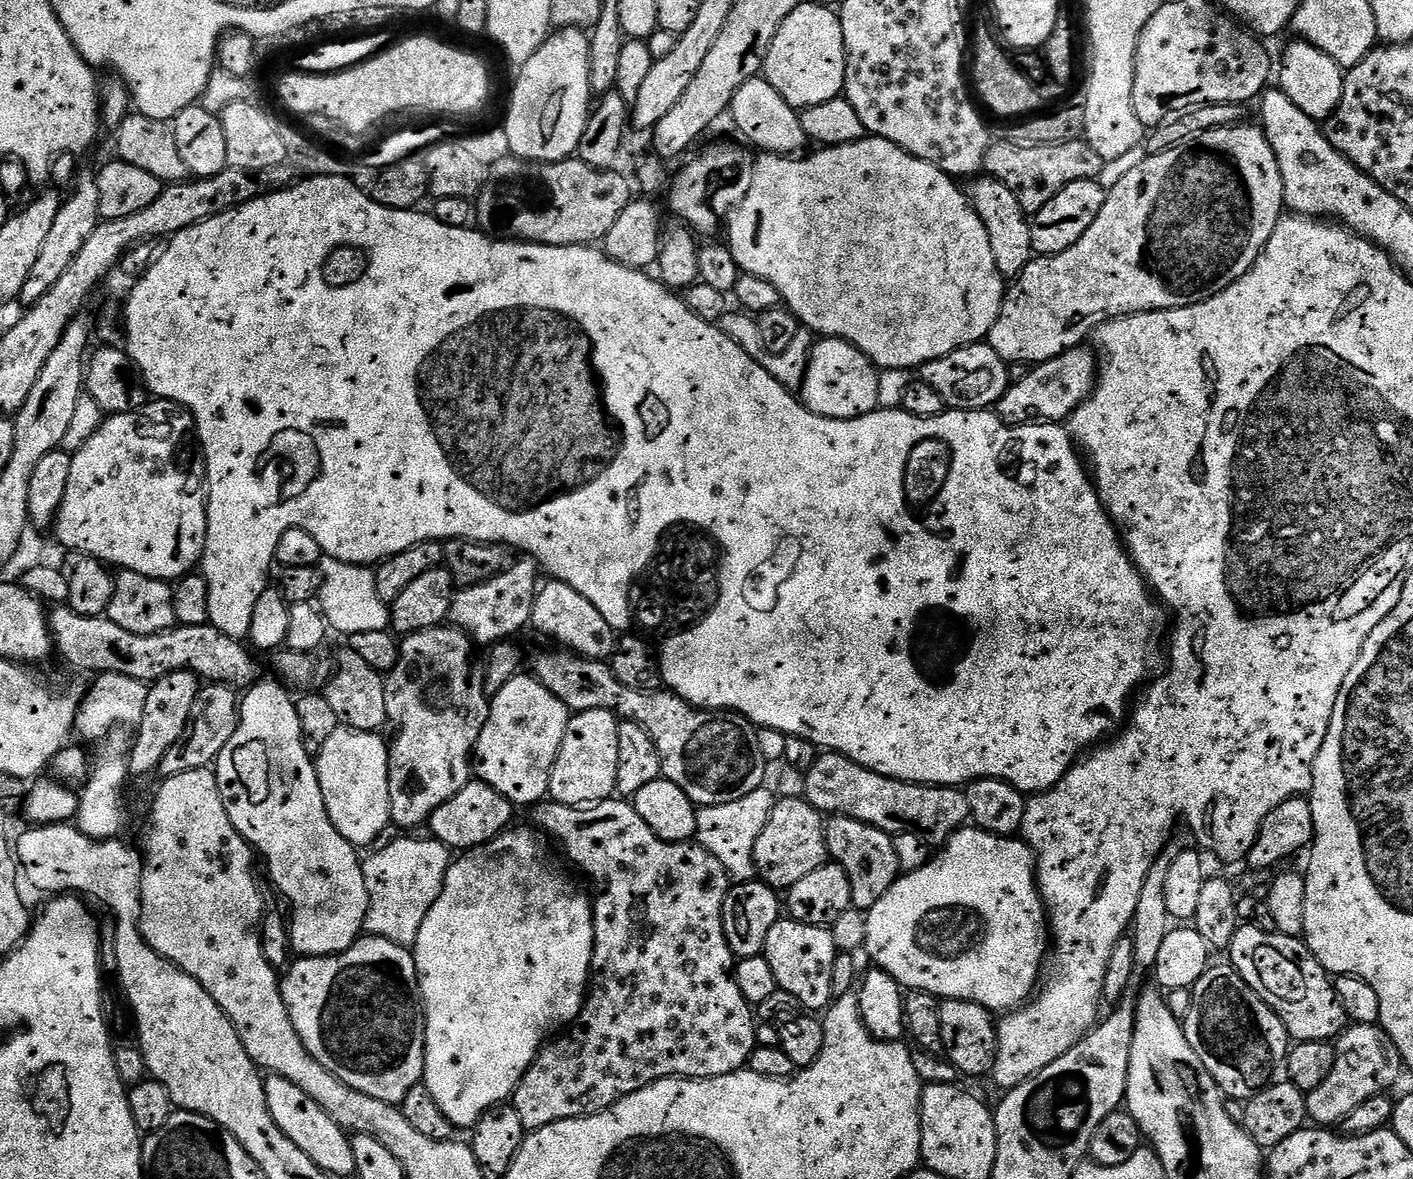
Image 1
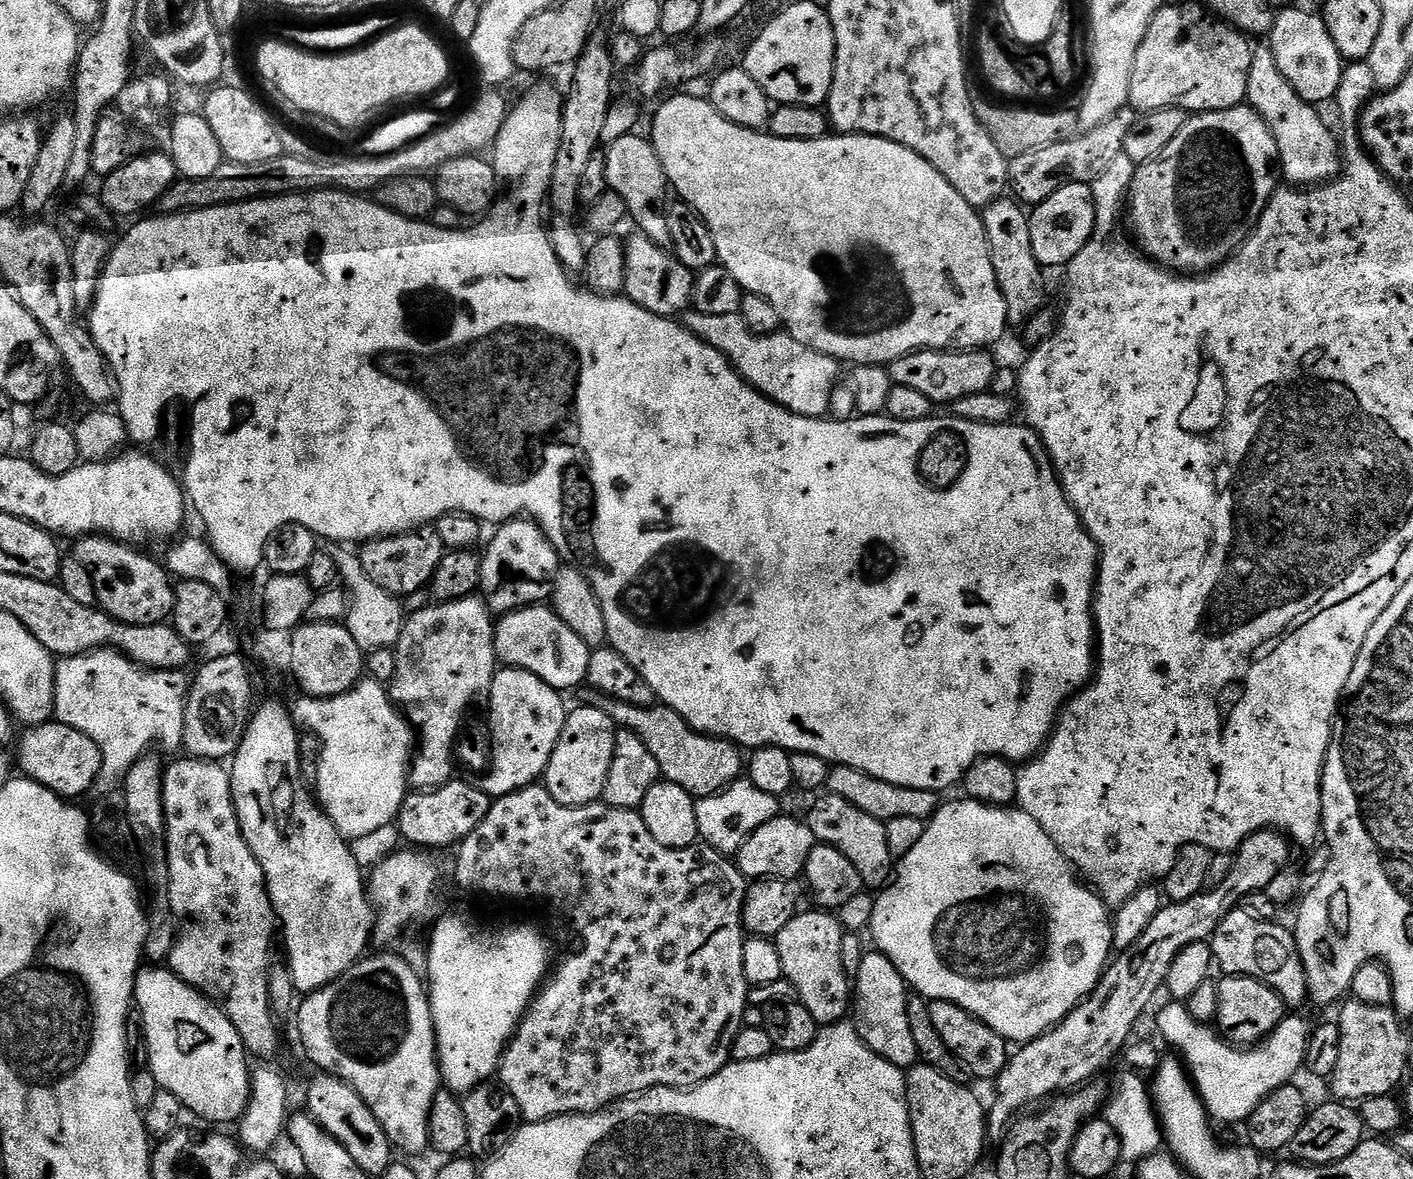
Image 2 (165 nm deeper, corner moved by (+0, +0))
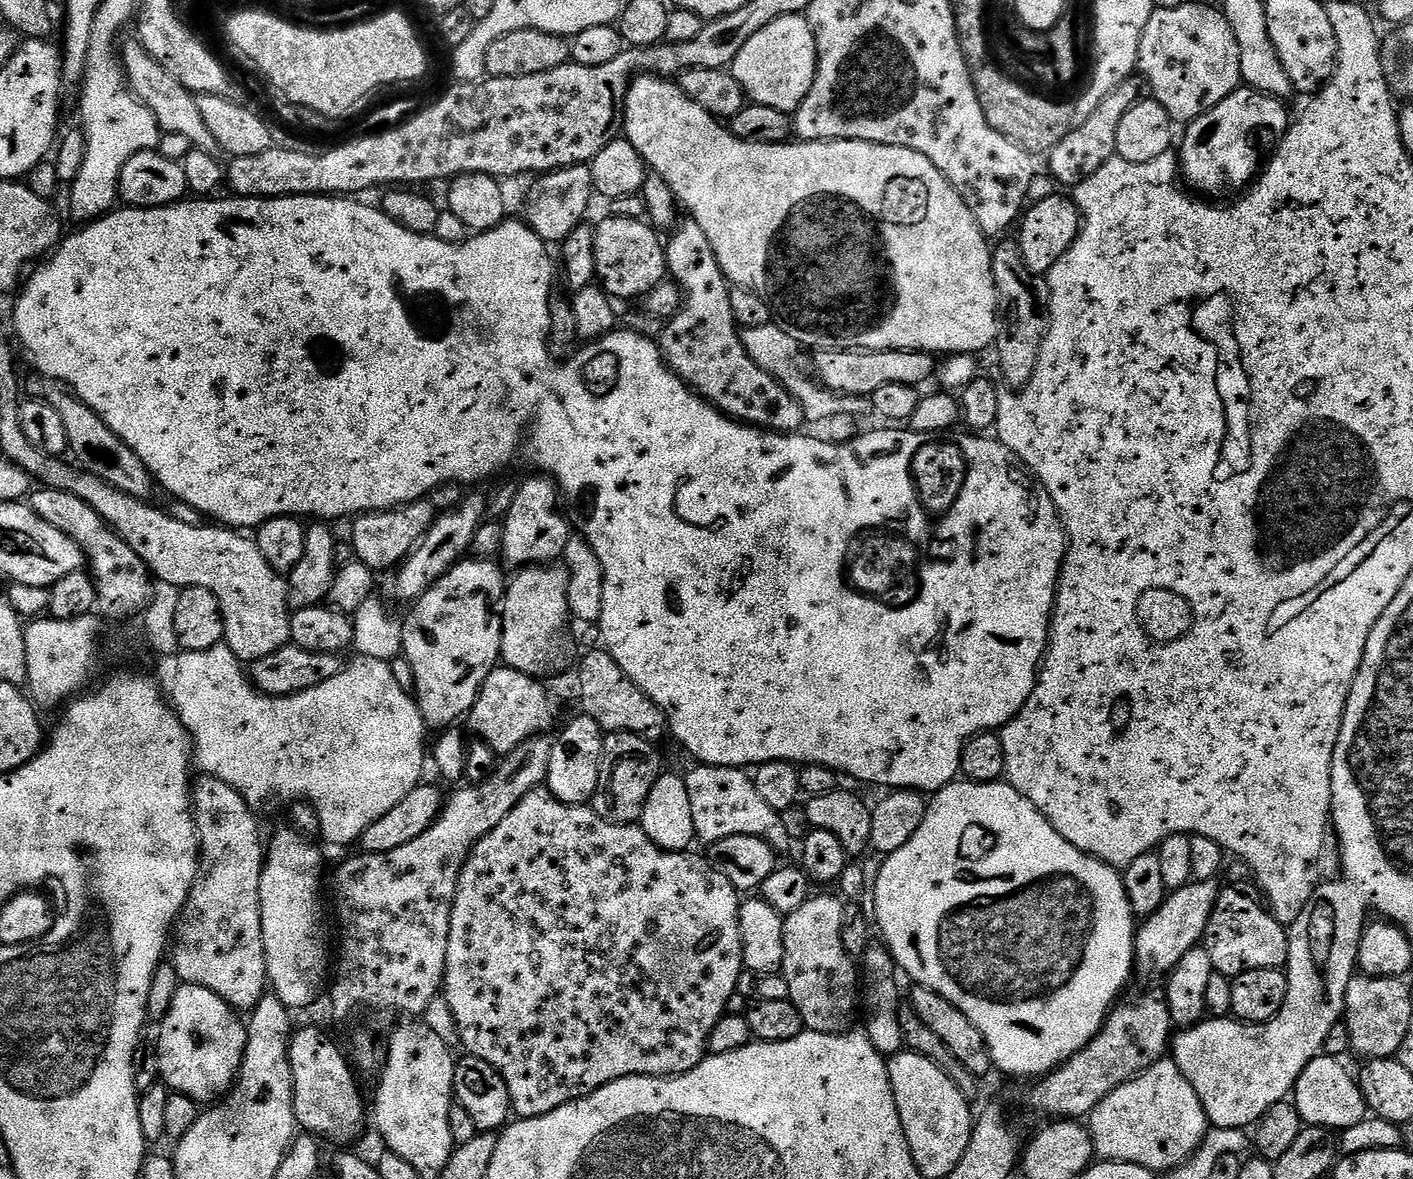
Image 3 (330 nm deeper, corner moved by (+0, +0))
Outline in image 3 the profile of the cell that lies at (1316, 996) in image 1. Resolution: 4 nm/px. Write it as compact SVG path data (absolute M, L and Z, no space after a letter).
M1225 887L1214 906L1214 914L1210 914L1210 922L1204 931L1202 947L1210 954L1213 969L1229 978L1235 978L1250 970L1266 970L1267 968L1283 969L1288 963L1288 932L1285 925L1264 904L1251 901L1235 887Z

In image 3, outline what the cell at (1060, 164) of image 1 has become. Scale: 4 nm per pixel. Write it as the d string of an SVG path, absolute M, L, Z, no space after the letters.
M1133 74L1130 78L1122 81L1118 87L1082 122L1079 126L1073 127L1062 142L1058 142L1047 153L1048 172L1060 184L1075 186L1081 184L1086 178L1090 178L1108 160L1116 156L1116 143L1118 142L1118 125L1122 123L1122 118L1126 115L1126 110L1134 106L1145 95L1146 84L1139 75Z

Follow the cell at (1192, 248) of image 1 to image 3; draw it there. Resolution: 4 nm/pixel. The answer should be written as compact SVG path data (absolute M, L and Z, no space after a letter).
M1241 86L1218 102L1218 106L1191 121L1185 127L1188 129L1180 148L1178 144L1183 183L1208 198L1239 197L1260 175L1266 157L1288 133L1290 119L1284 104L1287 103L1279 96L1267 96L1265 92Z

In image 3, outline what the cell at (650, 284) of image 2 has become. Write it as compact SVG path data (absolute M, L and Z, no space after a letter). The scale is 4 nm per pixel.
M611 214L605 216L605 220L601 224L595 225L596 280L599 287L617 301L636 299L639 301L647 296L650 290L665 283L668 276L668 263L664 253L665 241L662 239L661 233L653 228L647 219L635 220Z

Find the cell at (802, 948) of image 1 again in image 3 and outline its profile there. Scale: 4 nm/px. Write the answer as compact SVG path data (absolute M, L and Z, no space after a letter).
M813 895L805 904L798 906L786 917L784 922L784 966L782 974L786 978L788 999L802 1014L802 1022L809 1032L822 1034L844 1034L853 1027L852 1019L858 1008L858 994L856 998L856 978L858 982L857 961L843 948L842 942L842 914L845 901L839 895Z

